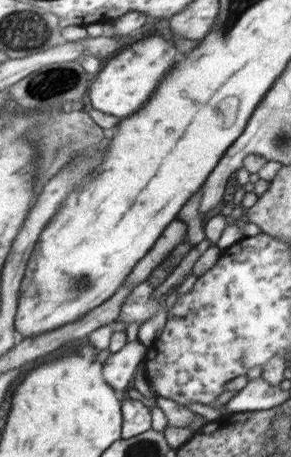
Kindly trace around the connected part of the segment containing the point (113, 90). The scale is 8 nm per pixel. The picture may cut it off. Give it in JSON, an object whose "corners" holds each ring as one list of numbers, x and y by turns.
{"corners":[[140,36,135,39,126,48,121,49,116,57,109,60,103,71,93,76,88,92,93,108,120,119,132,116,150,100,164,74,171,70,180,58,178,54,180,52,172,41,164,40,160,36]]}

